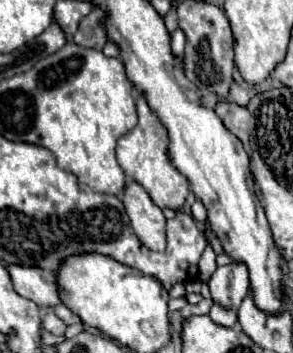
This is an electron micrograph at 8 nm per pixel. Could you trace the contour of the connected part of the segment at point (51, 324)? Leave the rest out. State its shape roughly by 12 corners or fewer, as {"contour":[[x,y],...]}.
{"contour":[[53,312],[43,320],[47,328],[55,336],[65,334],[65,322],[59,320]]}

